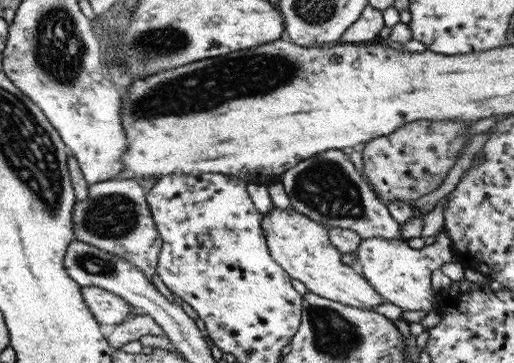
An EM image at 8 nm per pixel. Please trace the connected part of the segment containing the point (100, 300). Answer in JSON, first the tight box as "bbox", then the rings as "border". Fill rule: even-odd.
{"bbox":[80,286,132,324],"border":[[[85,286],[80,294],[98,324],[120,324],[132,312],[132,305],[107,290]]]}

